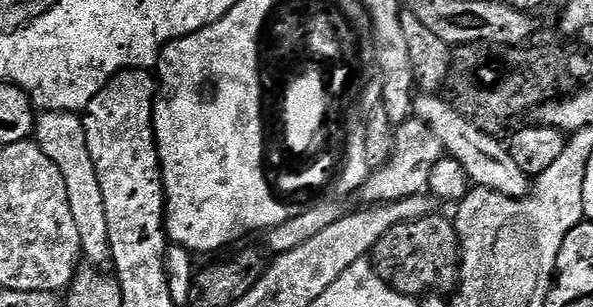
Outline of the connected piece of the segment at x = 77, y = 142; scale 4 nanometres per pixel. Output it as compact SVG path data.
M50 110L41 113L36 119L34 141L50 156L50 160L54 160L58 164L58 168L66 180L70 208L74 208L74 220L78 220L78 232L82 236L83 253L87 257L89 254L96 261L93 263L104 264L100 263L104 261L107 263L110 258L110 249L106 204L98 182L98 172L94 168L94 160L90 156L83 117L70 110Z

